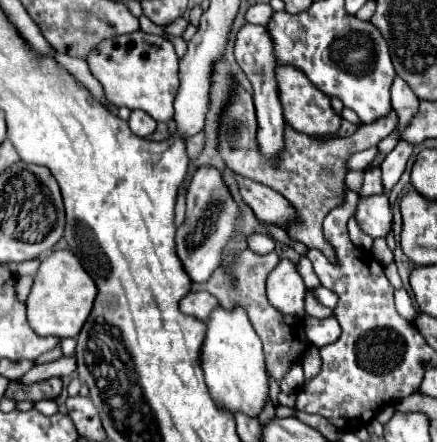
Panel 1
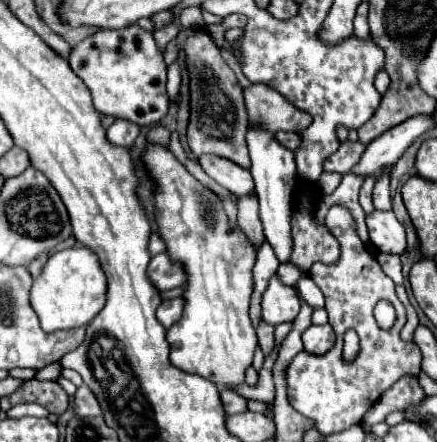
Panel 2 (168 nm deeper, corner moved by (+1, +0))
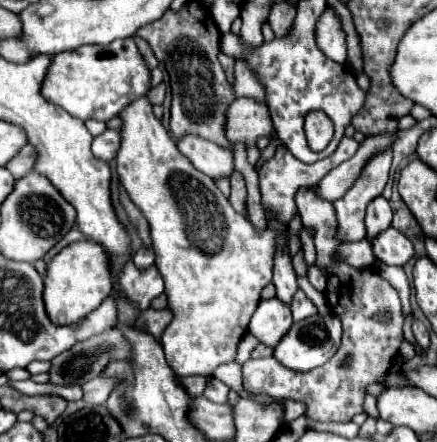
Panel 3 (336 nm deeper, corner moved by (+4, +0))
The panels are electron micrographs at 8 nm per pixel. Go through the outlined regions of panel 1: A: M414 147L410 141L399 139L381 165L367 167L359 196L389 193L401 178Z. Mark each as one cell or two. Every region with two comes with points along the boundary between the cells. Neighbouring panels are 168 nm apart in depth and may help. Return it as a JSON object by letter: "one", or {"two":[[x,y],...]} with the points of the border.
{"A":{"two":[[380,165],[381,182],[385,192]]}}

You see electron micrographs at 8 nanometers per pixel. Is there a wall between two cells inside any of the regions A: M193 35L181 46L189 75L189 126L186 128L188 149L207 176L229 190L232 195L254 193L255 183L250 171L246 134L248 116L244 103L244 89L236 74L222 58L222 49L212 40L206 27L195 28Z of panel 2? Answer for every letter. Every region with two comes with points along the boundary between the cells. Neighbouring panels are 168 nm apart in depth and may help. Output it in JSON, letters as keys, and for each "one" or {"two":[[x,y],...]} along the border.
{"A":{"two":[[197,157],[203,153],[213,153],[231,159],[249,169]]}}

